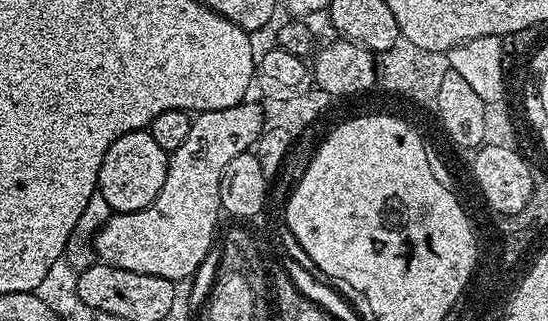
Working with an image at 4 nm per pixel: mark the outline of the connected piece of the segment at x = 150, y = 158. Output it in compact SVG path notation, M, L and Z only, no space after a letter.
M149 130L132 131L119 137L119 141L107 149L103 165L97 174L97 191L114 212L138 211L157 200L168 168L169 155L159 149L159 144L155 142L155 137L151 137Z

